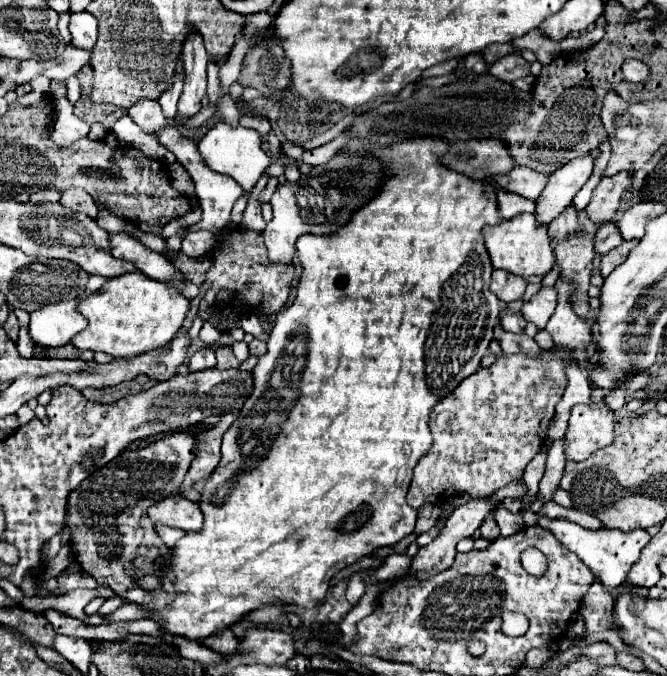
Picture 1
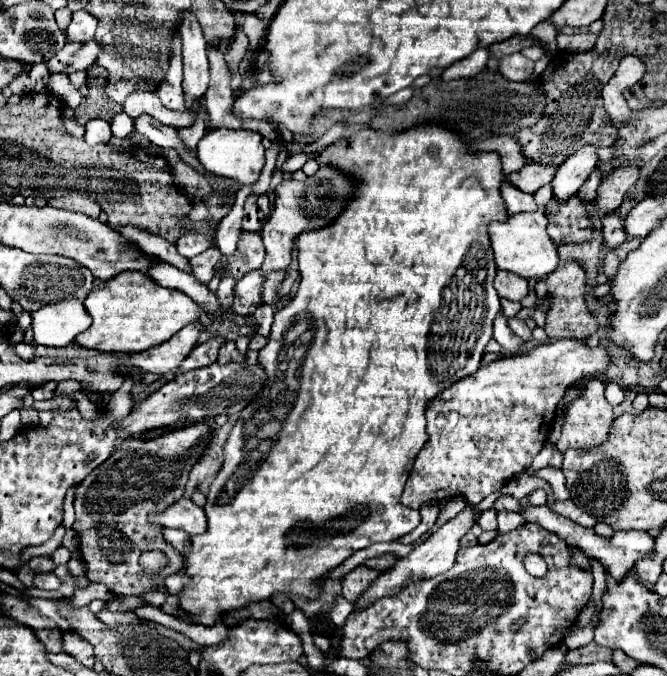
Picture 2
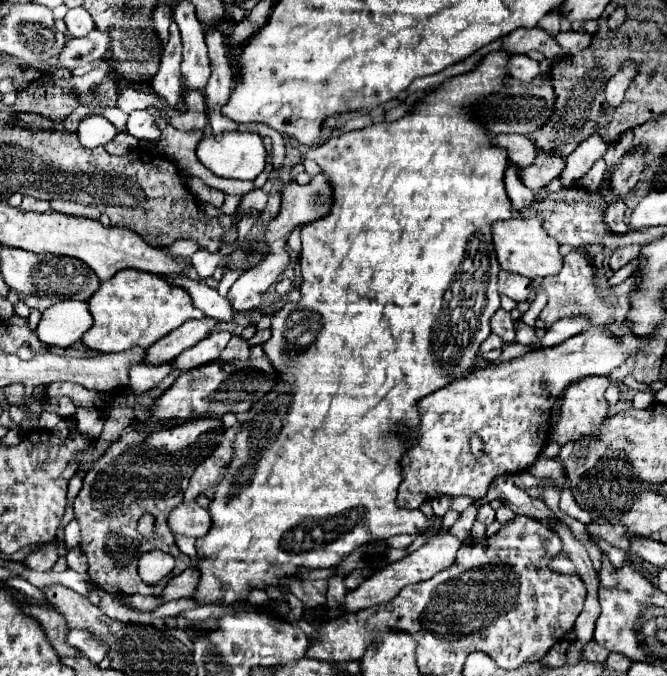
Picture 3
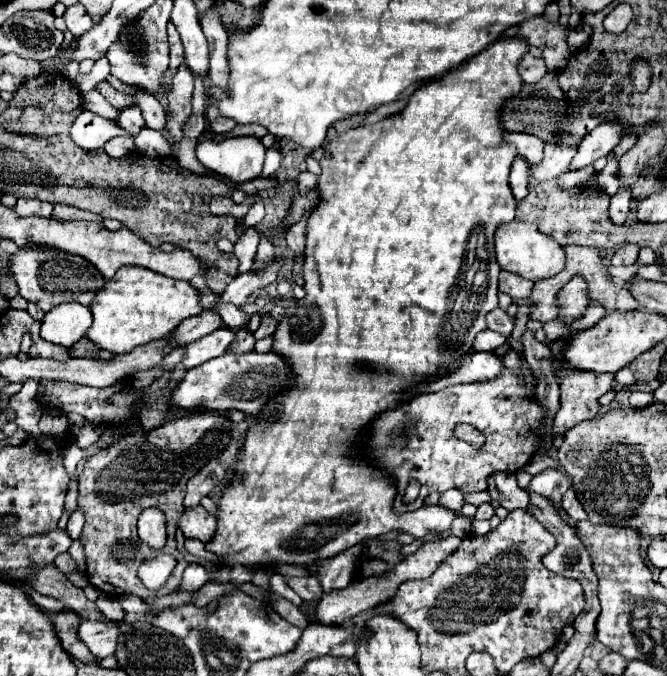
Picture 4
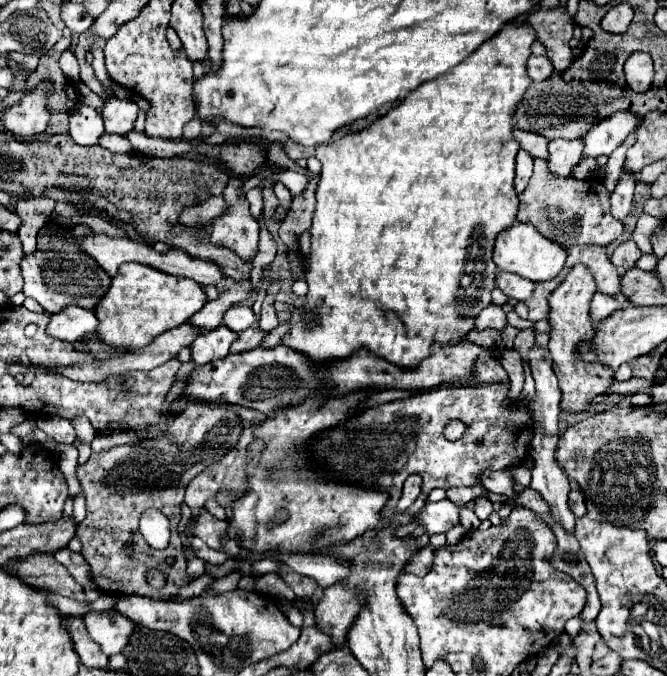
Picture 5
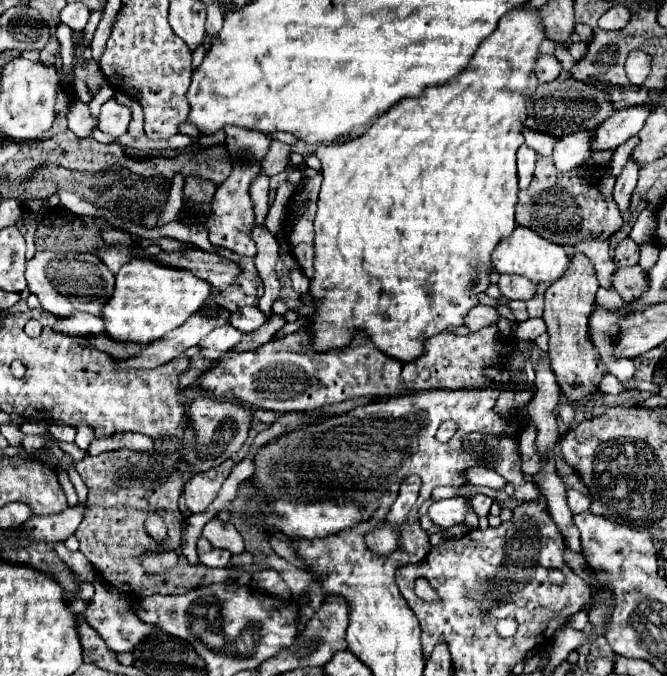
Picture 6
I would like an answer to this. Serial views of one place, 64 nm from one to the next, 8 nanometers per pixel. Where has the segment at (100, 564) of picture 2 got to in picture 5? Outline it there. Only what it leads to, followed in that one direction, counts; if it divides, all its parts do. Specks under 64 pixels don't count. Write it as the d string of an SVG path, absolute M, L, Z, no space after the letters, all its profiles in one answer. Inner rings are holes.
M192 402L180 416L168 422L160 436L92 454L86 464L78 466L78 480L86 500L86 520L78 526L76 536L82 542L82 556L92 568L92 580L104 594L170 598L190 582L178 536L184 488L196 474L232 450L240 432L240 420L226 406ZM148 508L162 510L170 520L172 536L164 550L150 548L138 532L138 520ZM166 558L174 558L174 564L168 568L166 586L156 590L146 582L144 574L152 566L162 566Z

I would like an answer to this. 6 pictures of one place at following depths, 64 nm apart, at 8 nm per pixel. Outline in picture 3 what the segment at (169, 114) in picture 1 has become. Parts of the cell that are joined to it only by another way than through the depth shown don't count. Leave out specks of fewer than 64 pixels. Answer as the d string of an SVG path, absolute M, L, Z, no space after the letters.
M172 22L170 24L170 40L162 54L162 66L152 82L152 88L156 94L160 94L166 104L178 112L186 112L188 106L184 102L184 94L180 92L180 60L182 60L182 42L180 42L180 30Z

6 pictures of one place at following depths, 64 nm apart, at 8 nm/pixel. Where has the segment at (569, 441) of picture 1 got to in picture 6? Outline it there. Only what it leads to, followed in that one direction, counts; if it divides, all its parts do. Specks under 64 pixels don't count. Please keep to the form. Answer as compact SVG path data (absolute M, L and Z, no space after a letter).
M576 254L572 256L568 264L568 272L558 282L554 282L544 294L546 306L544 306L542 318L550 334L548 356L550 356L550 364L556 374L558 386L570 402L582 402L586 396L594 394L600 386L600 380L608 372L604 366L598 364L600 354L596 352L588 334L588 318L594 310L596 290L598 290L598 280L590 260L582 254Z

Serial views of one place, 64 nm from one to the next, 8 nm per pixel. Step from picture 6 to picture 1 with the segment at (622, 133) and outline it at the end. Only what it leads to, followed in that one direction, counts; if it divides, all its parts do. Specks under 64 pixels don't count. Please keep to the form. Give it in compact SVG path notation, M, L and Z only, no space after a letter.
M584 154L550 174L540 198L536 198L536 222L550 224L554 218L558 218L560 212L572 204L572 198L586 184L592 170L592 154Z

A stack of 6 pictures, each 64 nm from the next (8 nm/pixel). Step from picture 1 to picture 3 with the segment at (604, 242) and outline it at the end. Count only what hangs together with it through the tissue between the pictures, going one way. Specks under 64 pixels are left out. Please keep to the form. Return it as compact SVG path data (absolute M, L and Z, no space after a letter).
M622 200L614 202L612 206L608 206L608 210L604 214L604 222L606 222L606 226L608 226L608 230L612 234L620 236L620 234L626 234L630 230L628 224L624 222L624 210L626 210L626 204Z

